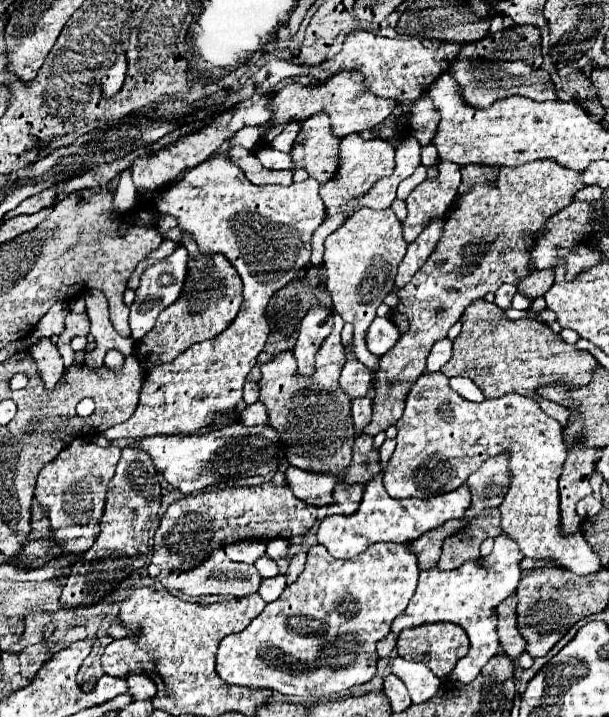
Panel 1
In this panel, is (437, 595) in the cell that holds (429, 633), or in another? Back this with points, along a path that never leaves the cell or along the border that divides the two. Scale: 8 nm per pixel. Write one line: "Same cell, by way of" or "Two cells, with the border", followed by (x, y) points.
Two cells, with the border (397, 635), (400, 635), (404, 630), (414, 629), (418, 626), (423, 626), (424, 624), (449, 622), (461, 626), (465, 630), (469, 640)

